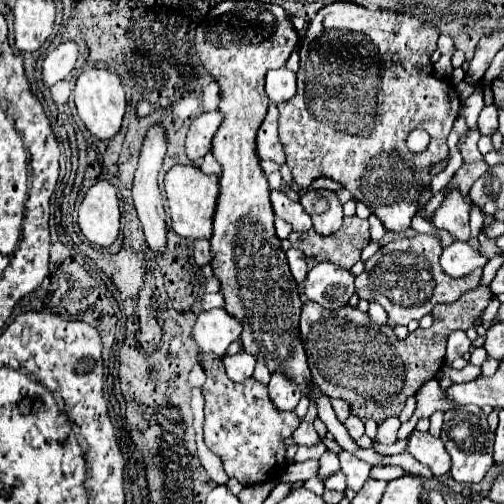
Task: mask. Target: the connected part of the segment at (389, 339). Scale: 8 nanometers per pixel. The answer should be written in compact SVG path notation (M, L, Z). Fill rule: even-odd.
M478 286L454 304L438 304L432 310L432 326L428 330L414 330L406 340L398 340L390 326L380 326L370 320L366 312L352 306L328 310L318 302L308 300L302 306L300 334L312 372L312 382L328 398L342 398L348 402L354 416L360 420L374 420L382 424L390 416L400 416L406 398L414 396L422 384L432 380L446 354L446 340L454 330L468 330L482 310L494 298L488 286Z

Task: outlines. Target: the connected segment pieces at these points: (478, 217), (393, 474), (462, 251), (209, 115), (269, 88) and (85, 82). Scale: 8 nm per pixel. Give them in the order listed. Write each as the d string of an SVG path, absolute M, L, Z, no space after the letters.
M474 204L474 206L472 206L472 210L470 210L470 228L472 228L470 244L472 244L474 248L478 248L478 236L480 236L482 224L484 224L484 214L482 214L482 212L480 212L480 208Z
M374 466L372 468L372 478L376 478L376 480L390 482L394 478L400 478L402 474L404 474L404 470L398 466Z
M466 242L450 244L448 248L444 248L444 252L440 256L442 270L452 278L468 276L472 270L482 268L486 262L488 262L488 258Z
M218 110L204 112L192 120L190 130L186 134L186 156L194 164L198 164L210 152L212 138L214 138L218 126L222 124L222 120L224 120L224 116Z
M288 68L270 70L266 74L266 94L274 104L288 102L296 94L296 74Z
M98 68L84 70L76 82L74 100L76 100L78 116L92 136L96 136L98 140L110 140L118 134L122 126L122 116L126 112L126 96L124 96L120 78L116 74L108 70L98 70Z

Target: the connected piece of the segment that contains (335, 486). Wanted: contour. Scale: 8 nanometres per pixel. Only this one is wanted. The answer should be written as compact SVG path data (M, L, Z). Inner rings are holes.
M336 472L336 474L328 476L328 478L324 478L324 486L328 490L340 490L340 492L344 492L346 490L346 476L344 476L344 472Z

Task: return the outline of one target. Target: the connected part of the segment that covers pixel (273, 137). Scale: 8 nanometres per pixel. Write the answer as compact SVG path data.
M270 104L268 114L256 134L256 154L260 160L274 160L284 164L284 150L278 140L278 108Z

